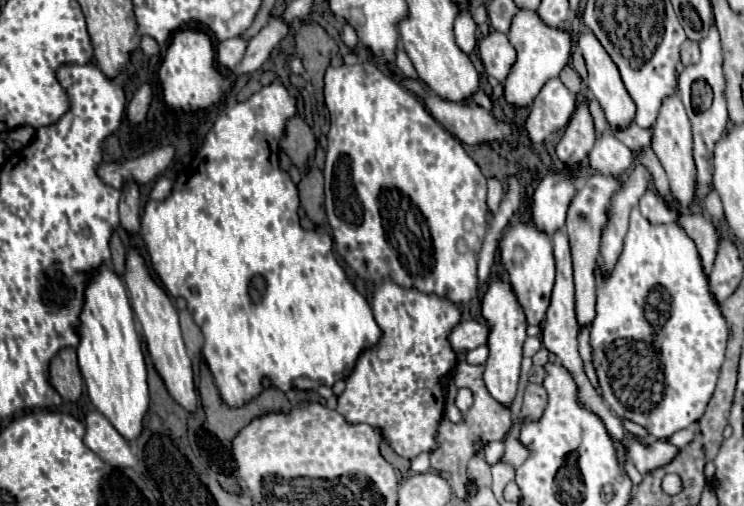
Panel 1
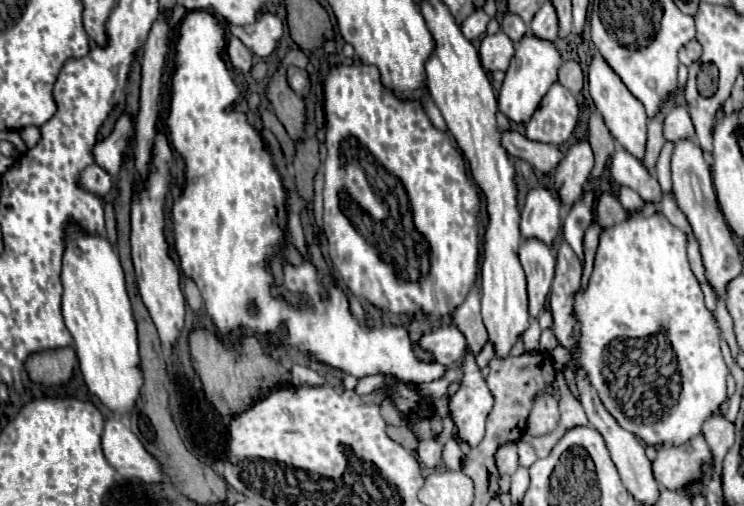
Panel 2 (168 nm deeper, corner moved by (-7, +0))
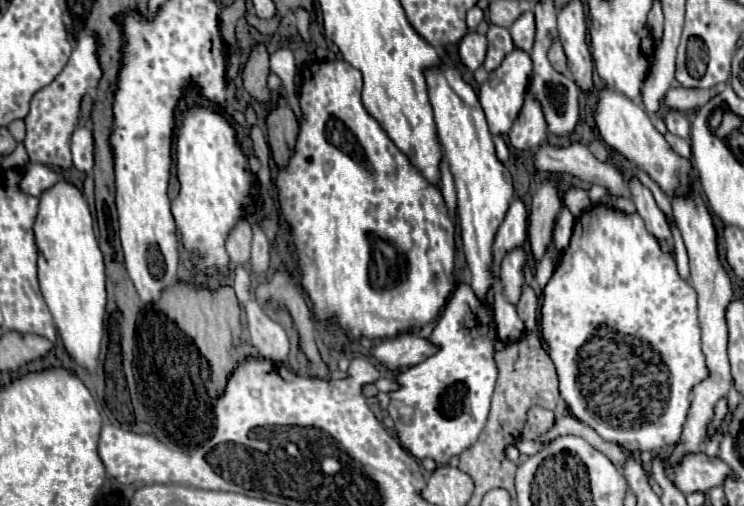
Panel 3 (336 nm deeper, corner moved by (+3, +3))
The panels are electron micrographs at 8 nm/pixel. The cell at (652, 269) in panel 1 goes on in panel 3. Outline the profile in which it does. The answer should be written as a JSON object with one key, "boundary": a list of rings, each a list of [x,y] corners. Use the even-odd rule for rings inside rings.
{"boundary":[[[592,205],[580,217],[576,217],[570,243],[566,249],[562,249],[560,263],[556,265],[550,281],[544,287],[540,313],[542,313],[542,319],[540,319],[542,339],[548,345],[548,355],[556,365],[556,373],[560,379],[560,395],[566,401],[570,415],[574,415],[578,421],[590,425],[602,439],[620,445],[626,453],[640,453],[640,451],[654,453],[666,445],[674,445],[678,441],[678,435],[682,433],[682,423],[686,419],[686,411],[690,407],[690,391],[692,391],[694,383],[700,383],[702,379],[706,379],[706,363],[704,363],[704,355],[700,349],[698,303],[696,303],[694,289],[684,279],[680,279],[680,275],[676,271],[674,257],[666,255],[658,247],[658,241],[646,231],[642,217],[638,213],[626,215],[614,207]]]}

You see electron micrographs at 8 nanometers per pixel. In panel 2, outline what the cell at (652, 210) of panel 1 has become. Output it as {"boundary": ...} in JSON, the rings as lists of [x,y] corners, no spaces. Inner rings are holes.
{"boundary":[[[626,186],[620,190],[618,200],[626,210],[642,210],[644,208],[644,200],[632,188],[626,188]]]}

